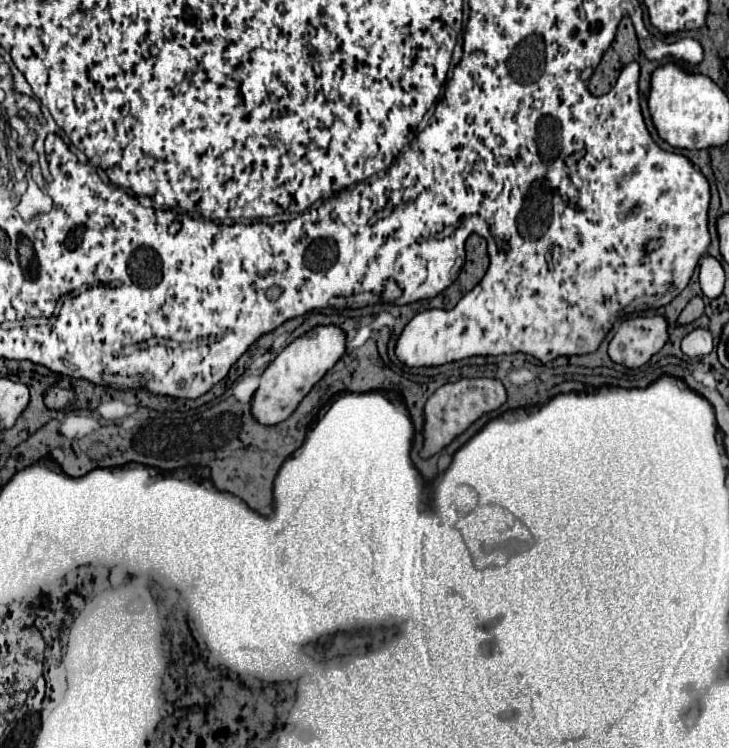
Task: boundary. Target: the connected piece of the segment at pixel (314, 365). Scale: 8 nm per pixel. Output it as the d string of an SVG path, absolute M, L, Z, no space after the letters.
M323 325L311 329L307 335L289 343L265 369L261 375L259 389L251 401L251 413L261 421L261 425L277 425L285 421L301 403L301 399L311 391L311 387L341 359L345 353L345 335L335 325Z

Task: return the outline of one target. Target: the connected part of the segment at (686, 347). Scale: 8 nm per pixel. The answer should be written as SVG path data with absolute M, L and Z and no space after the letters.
M695 329L681 341L681 351L687 357L703 357L713 351L713 337L707 329Z

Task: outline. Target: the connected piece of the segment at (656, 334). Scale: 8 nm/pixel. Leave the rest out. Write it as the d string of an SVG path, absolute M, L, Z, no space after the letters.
M663 315L627 319L609 343L609 357L613 363L637 369L659 353L667 341L669 323Z

